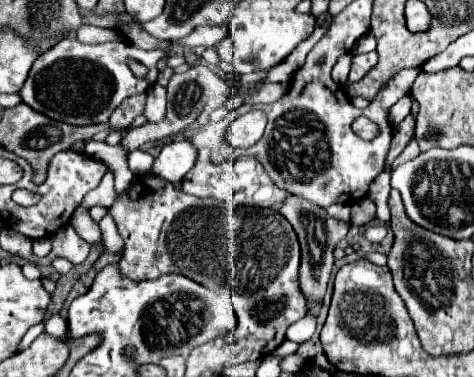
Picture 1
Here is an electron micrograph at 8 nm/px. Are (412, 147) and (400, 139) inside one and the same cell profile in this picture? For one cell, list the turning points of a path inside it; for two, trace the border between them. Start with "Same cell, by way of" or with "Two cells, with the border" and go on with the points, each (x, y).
Two cells, with the border (391, 165), (396, 160), (396, 157), (404, 151), (408, 141), (414, 136)

